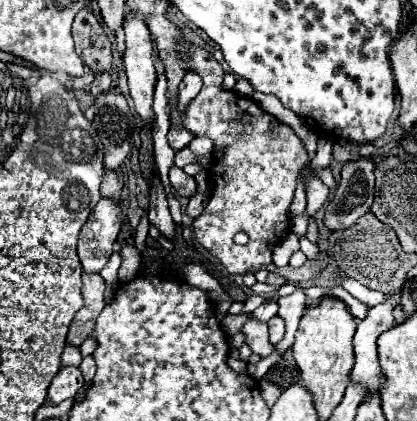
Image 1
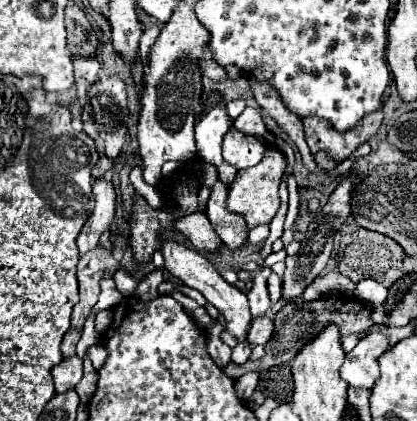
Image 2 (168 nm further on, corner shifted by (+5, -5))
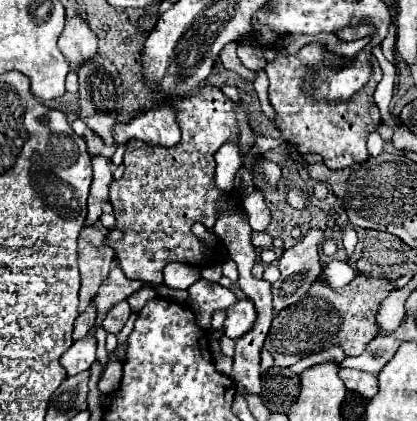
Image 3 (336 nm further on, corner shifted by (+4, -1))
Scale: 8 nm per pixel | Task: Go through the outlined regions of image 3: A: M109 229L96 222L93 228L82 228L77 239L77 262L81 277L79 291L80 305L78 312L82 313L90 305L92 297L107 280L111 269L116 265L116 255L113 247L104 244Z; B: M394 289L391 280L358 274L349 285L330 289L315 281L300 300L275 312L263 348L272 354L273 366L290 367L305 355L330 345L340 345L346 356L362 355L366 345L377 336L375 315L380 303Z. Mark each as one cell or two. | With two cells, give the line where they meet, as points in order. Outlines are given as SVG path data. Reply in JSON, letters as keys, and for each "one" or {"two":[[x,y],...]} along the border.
{"A":"one","B":"one"}

